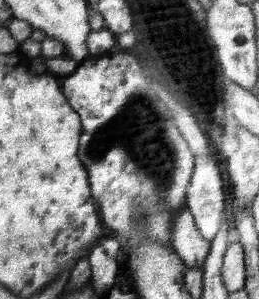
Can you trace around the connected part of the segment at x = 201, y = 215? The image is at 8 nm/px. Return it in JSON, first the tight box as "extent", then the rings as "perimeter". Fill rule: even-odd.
{"extent":[186,156,225,242],"perimeter":[[[211,156],[197,158],[193,172],[186,205],[201,236],[211,242],[225,219],[223,180],[218,164]]]}

